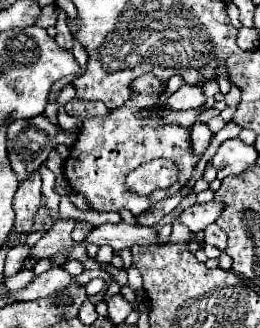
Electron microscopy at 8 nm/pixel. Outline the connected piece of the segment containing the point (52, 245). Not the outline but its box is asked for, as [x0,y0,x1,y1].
[31,219,89,261]

